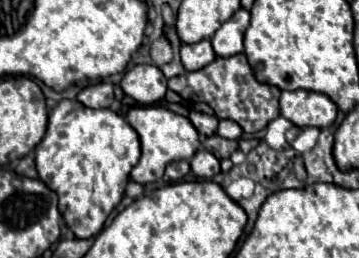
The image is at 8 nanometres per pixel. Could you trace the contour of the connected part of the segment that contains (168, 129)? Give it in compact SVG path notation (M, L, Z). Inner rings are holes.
M149 105L149 107L133 107L127 113L127 123L137 131L141 141L141 159L131 171L131 179L137 183L153 183L163 177L165 167L171 161L191 159L199 149L199 133L193 129L191 121L187 117L181 117L165 107Z

